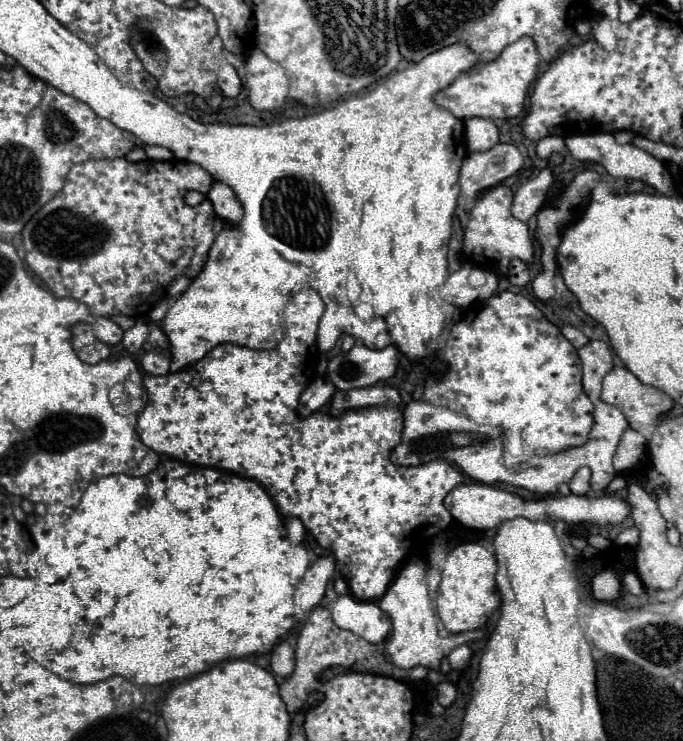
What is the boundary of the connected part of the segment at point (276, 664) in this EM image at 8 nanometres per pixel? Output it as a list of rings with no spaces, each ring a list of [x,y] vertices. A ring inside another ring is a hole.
[[[278,643],[272,651],[270,667],[276,675],[288,677],[294,671],[294,649],[288,643]]]

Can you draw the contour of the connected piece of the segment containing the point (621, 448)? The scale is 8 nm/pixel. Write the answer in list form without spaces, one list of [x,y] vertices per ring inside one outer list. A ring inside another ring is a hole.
[[[628,427],[628,431],[624,431],[620,445],[616,449],[614,467],[618,473],[630,471],[636,465],[640,465],[644,455],[646,455],[646,437],[642,433],[638,433],[636,429]]]

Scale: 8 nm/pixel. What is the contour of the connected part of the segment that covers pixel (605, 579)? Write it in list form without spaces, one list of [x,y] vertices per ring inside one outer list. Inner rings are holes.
[[[612,569],[600,571],[592,579],[592,595],[596,601],[606,601],[606,603],[618,601],[622,595],[622,583],[620,583],[618,575]]]

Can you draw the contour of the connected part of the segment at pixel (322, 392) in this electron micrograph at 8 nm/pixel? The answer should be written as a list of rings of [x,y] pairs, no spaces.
[[[319,376],[314,380],[314,383],[300,395],[300,405],[296,409],[296,413],[300,417],[308,417],[314,411],[318,411],[320,407],[324,407],[330,397],[336,393],[336,387],[326,379],[326,377]]]

